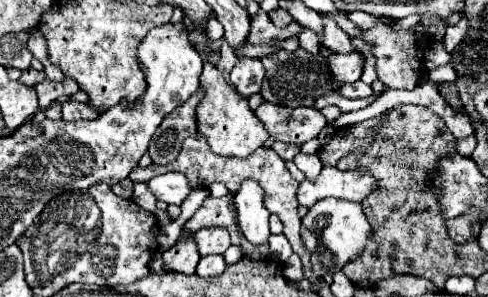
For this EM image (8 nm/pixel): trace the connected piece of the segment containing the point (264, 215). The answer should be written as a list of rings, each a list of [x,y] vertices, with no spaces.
[[[247,180],[241,184],[239,192],[235,194],[235,205],[239,210],[239,226],[243,236],[255,244],[263,246],[269,242],[269,210],[263,206],[263,190],[259,184]]]

